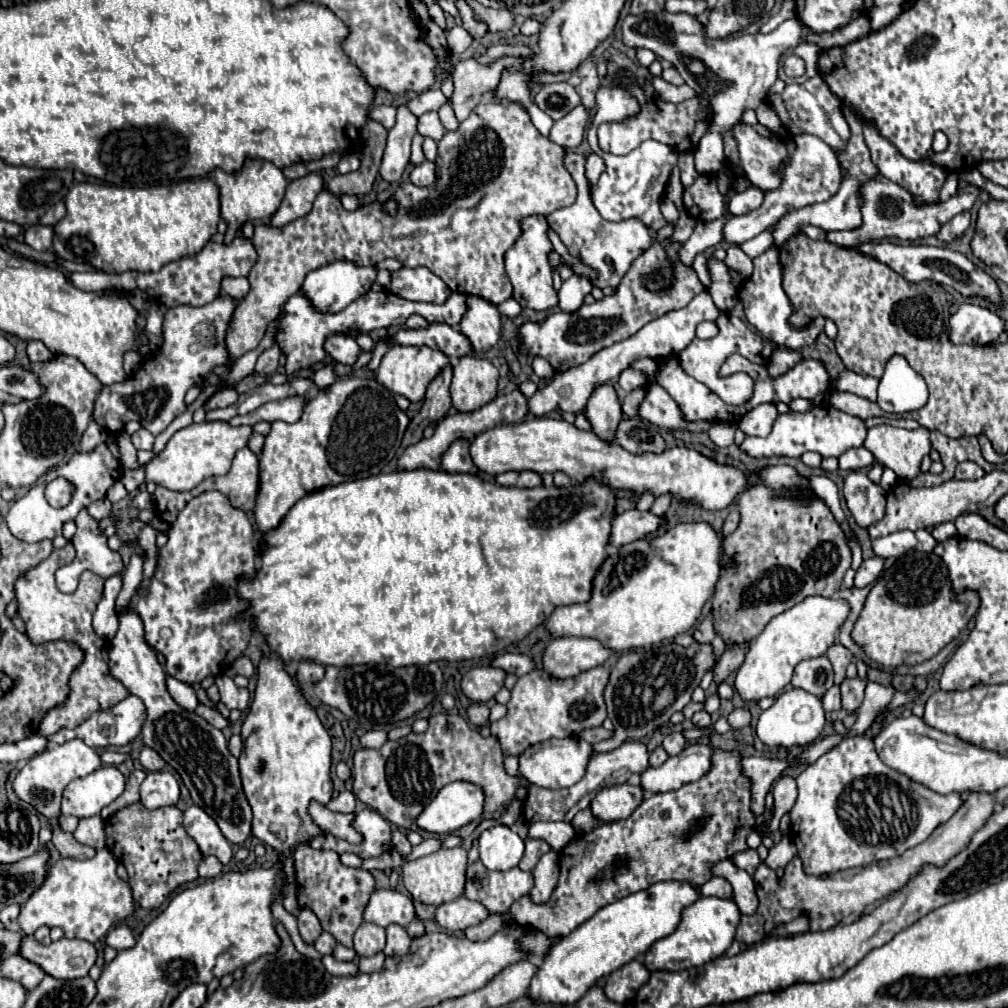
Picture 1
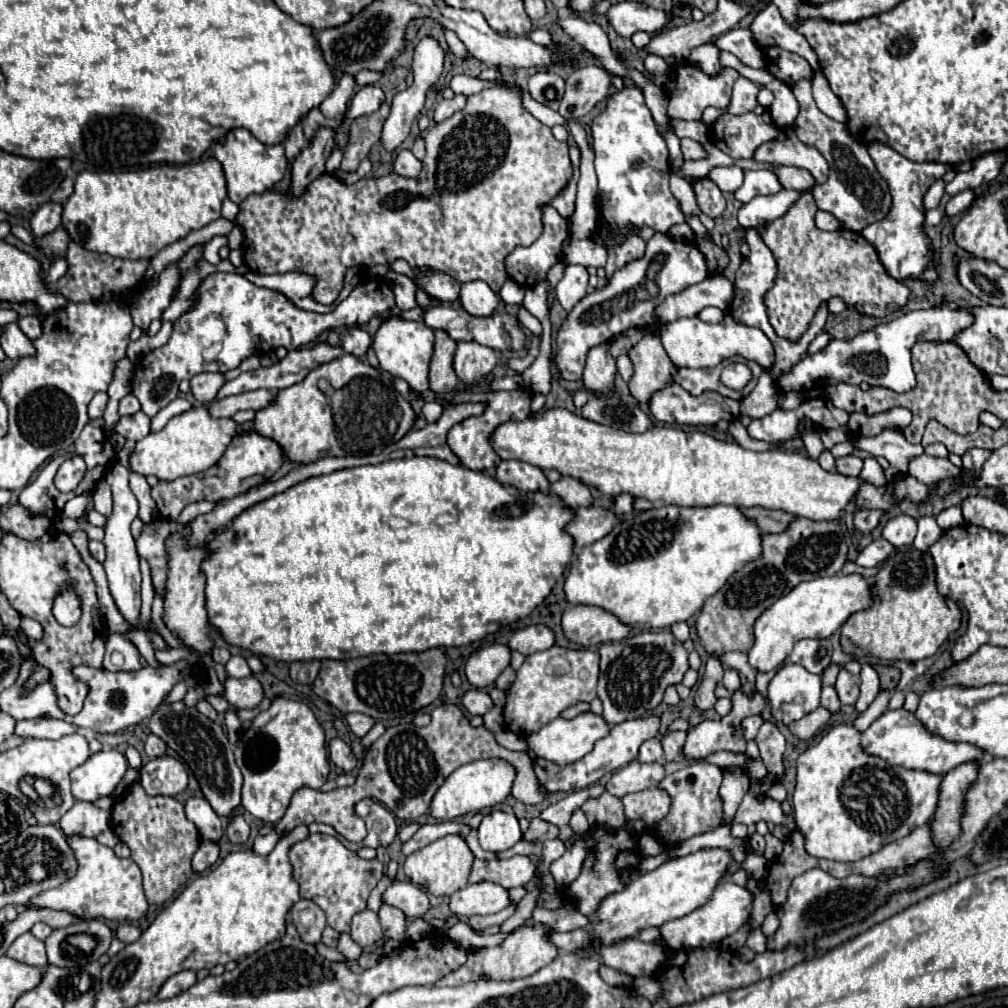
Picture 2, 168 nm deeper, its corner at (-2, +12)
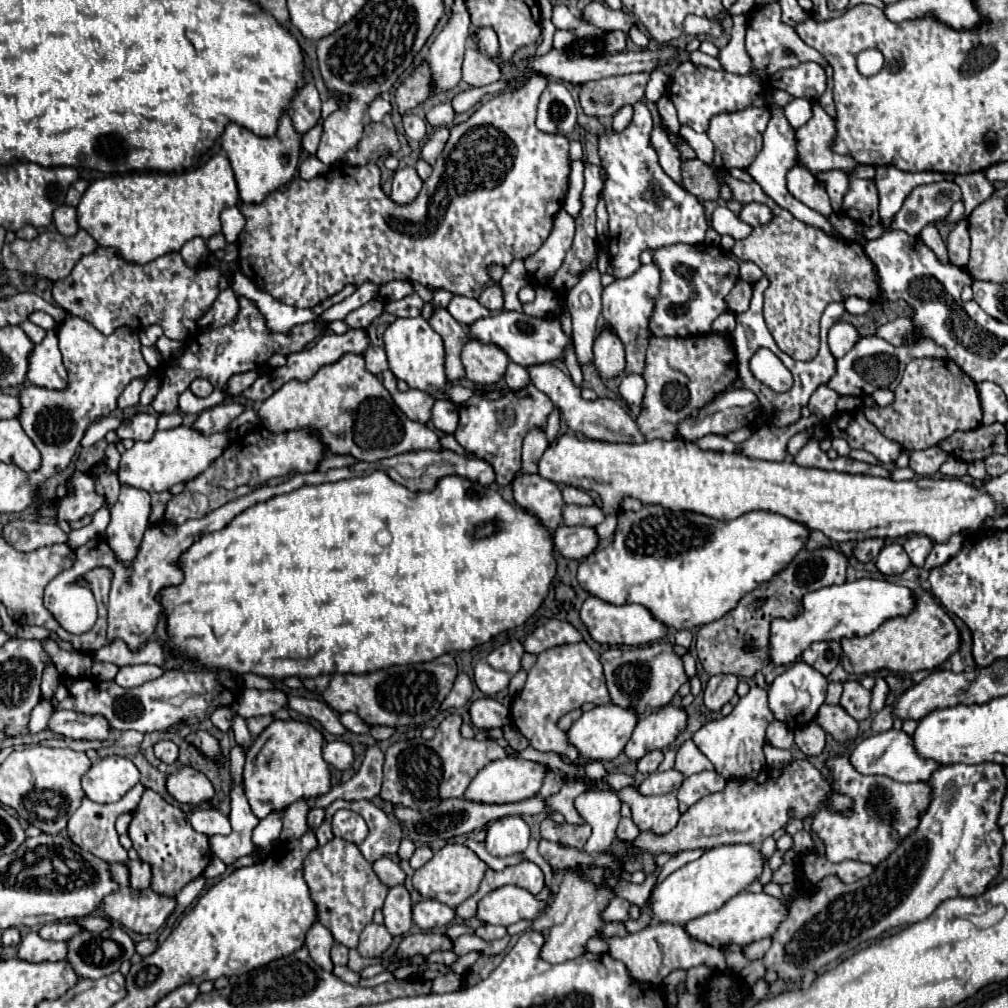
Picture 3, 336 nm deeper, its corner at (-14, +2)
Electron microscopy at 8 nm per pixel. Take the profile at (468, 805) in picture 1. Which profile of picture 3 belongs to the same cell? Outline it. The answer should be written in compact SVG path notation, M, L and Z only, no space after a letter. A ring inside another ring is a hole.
M522 758L494 760L476 774L476 778L472 780L472 784L468 786L464 796L478 800L478 802L486 802L486 804L520 802L520 800L526 800L526 798L532 798L534 794L538 794L546 772L548 772L546 764L540 764L540 762L530 762L530 760L522 760Z

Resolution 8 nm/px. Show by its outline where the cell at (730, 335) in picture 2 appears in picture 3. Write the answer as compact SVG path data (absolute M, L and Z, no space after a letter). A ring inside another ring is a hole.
M766 348L758 350L750 360L752 374L772 388L774 392L788 392L792 386L792 374L786 370L786 366Z

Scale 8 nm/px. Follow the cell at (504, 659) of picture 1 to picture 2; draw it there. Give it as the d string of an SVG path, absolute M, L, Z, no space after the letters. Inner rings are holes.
M528 626L524 630L518 630L510 642L510 650L518 650L524 656L530 656L538 650L548 650L554 644L554 634L546 626Z

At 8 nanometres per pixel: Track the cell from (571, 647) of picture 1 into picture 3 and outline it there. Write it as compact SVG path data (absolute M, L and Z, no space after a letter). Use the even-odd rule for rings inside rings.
M588 594L588 598L584 600L584 604L580 608L580 618L596 642L610 644L610 646L642 646L642 644L664 638L668 632L668 626L658 622L650 614L650 610L646 610L644 606L640 606L640 604L614 606L614 604L602 602L600 598L596 598L592 594Z

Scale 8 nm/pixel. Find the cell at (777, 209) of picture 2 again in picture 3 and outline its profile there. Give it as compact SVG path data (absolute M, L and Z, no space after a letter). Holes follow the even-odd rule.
M744 204L738 218L750 226L758 226L758 224L766 224L772 220L772 212L768 206L764 204Z

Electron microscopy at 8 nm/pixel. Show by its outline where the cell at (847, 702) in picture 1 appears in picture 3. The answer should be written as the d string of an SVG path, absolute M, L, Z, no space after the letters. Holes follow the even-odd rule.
M846 680L840 706L858 722L870 716L870 692L858 680Z

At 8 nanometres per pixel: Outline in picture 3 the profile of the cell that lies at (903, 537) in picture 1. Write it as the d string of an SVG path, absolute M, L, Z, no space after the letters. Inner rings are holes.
M914 534L914 536L910 536L910 538L904 542L904 550L908 552L912 564L920 568L920 566L924 564L926 556L928 556L930 550L932 550L932 540L930 540L928 536Z

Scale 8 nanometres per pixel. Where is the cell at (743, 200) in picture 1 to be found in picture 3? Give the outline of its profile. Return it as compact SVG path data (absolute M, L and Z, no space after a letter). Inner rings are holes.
M770 104L768 108L770 108L770 122L768 122L764 134L762 134L764 146L762 146L762 150L758 152L758 158L748 166L750 176L762 186L762 190L764 190L778 206L786 208L796 220L800 220L800 222L804 222L804 224L810 224L810 226L814 226L814 228L820 228L820 230L824 230L824 232L830 234L830 236L842 238L842 236L834 230L834 226L828 222L826 216L822 216L822 214L810 210L808 206L804 206L802 202L798 202L798 200L788 192L788 188L786 188L786 174L788 174L790 168L796 166L796 140L794 140L794 128L786 122L784 108L782 108L782 106Z

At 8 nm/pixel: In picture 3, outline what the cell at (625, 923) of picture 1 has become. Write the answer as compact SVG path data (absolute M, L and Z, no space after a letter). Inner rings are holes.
M728 844L706 850L698 860L684 864L654 888L652 892L654 920L686 924L698 916L722 908L724 902L728 902L732 896L736 896L738 892L742 892L746 886L760 878L764 864L766 860L762 852L750 844Z

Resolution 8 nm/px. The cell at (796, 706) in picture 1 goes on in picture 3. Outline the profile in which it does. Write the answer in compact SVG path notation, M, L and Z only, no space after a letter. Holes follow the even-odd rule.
M802 660L794 662L784 674L776 676L776 680L768 688L768 704L774 718L780 722L786 722L786 726L792 730L812 722L818 708L824 704L826 686L828 686L826 676L818 674L818 670L814 670L812 666L806 666L806 662Z

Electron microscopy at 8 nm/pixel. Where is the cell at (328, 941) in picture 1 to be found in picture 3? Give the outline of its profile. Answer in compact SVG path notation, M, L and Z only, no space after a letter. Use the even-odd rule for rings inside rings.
M334 944L332 946L332 962L334 962L334 966L344 966L346 962L348 962L348 948L346 946L342 946L342 944Z

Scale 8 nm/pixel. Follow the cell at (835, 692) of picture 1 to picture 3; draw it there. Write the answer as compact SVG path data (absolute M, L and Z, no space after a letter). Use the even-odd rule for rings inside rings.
M822 704L816 718L814 718L826 734L830 734L838 744L844 744L848 740L854 740L858 736L858 722L842 708L842 706L830 706Z

